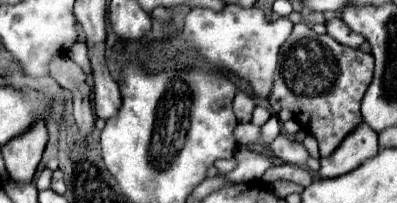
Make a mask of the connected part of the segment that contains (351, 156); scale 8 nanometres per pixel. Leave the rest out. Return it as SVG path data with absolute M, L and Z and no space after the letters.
M366 122L360 124L360 130L352 132L332 156L320 158L320 178L338 178L342 174L352 172L364 160L378 154L378 134L368 128Z

